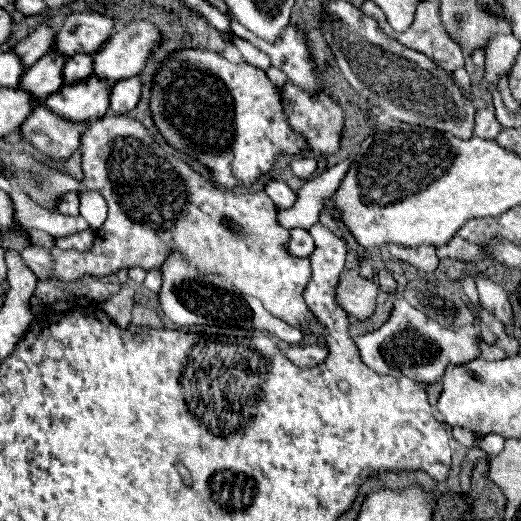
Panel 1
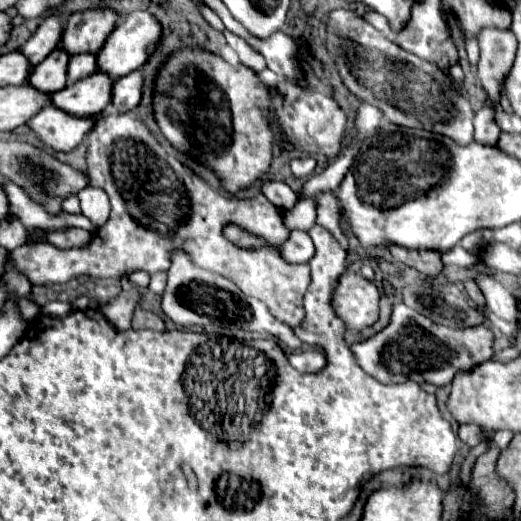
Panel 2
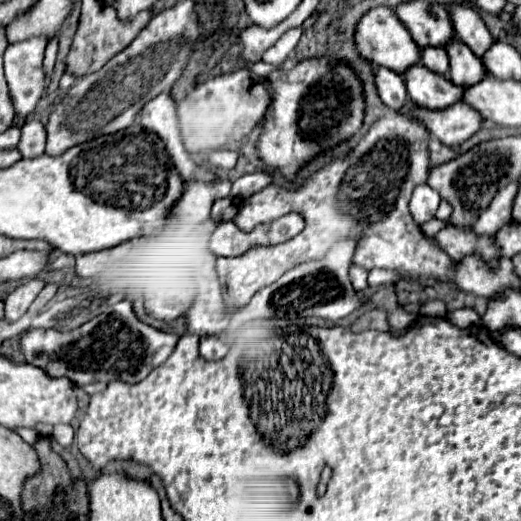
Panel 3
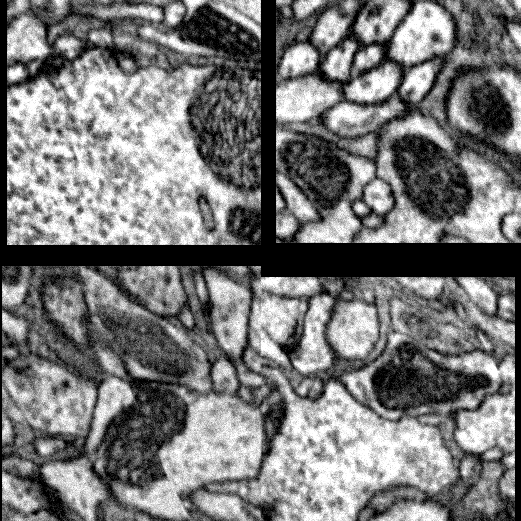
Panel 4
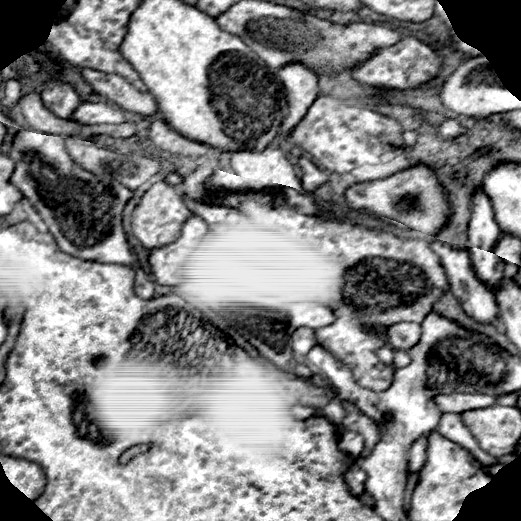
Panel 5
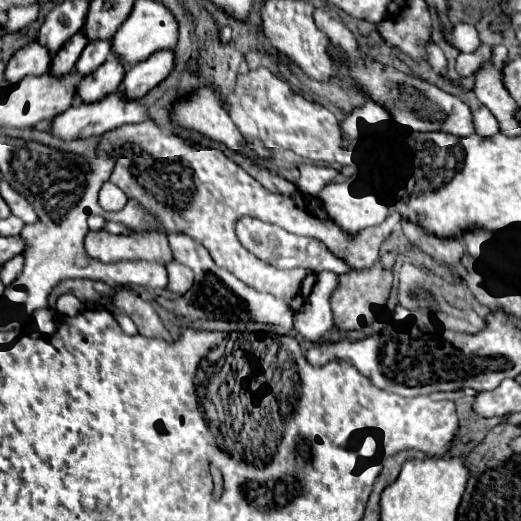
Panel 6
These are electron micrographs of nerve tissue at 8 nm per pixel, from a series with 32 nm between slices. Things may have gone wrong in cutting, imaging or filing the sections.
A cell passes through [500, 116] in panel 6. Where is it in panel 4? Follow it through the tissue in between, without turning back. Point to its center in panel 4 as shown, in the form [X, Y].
[230, 302]

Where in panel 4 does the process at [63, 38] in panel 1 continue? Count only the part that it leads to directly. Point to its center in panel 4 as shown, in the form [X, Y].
[376, 21]

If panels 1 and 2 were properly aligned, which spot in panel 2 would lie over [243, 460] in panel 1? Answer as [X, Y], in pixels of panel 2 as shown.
[246, 463]

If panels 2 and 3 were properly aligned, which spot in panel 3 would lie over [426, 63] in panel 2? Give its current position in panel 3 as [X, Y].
[96, 69]

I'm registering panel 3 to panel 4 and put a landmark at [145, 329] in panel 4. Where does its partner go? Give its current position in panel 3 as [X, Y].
[112, 79]

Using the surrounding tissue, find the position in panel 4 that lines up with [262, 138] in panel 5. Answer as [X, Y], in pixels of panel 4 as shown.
[106, 459]

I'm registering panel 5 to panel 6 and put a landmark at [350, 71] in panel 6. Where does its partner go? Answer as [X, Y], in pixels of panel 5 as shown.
[339, 52]

